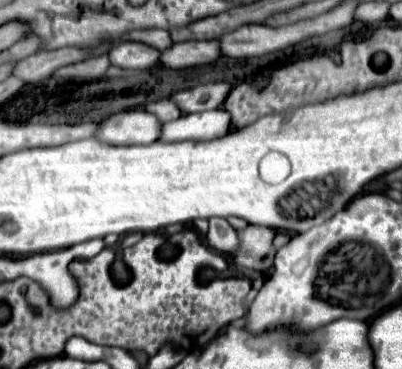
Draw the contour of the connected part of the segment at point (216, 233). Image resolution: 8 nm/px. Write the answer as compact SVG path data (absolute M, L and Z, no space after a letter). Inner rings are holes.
M212 217L210 219L210 229L208 229L206 239L208 239L208 245L214 247L220 253L232 253L234 249L238 249L236 231L222 217Z

